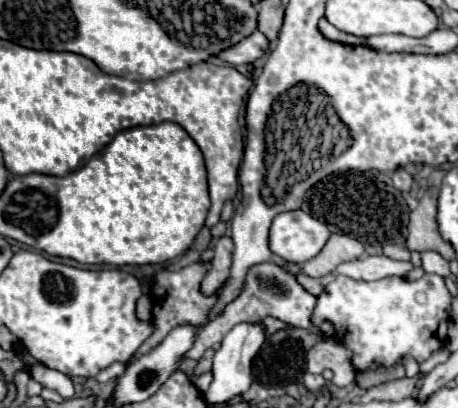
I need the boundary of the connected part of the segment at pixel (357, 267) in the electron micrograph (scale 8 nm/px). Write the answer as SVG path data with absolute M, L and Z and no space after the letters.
M371 255L359 261L339 265L335 273L351 277L355 281L379 281L385 277L405 277L413 269L411 261L395 261L385 255Z

